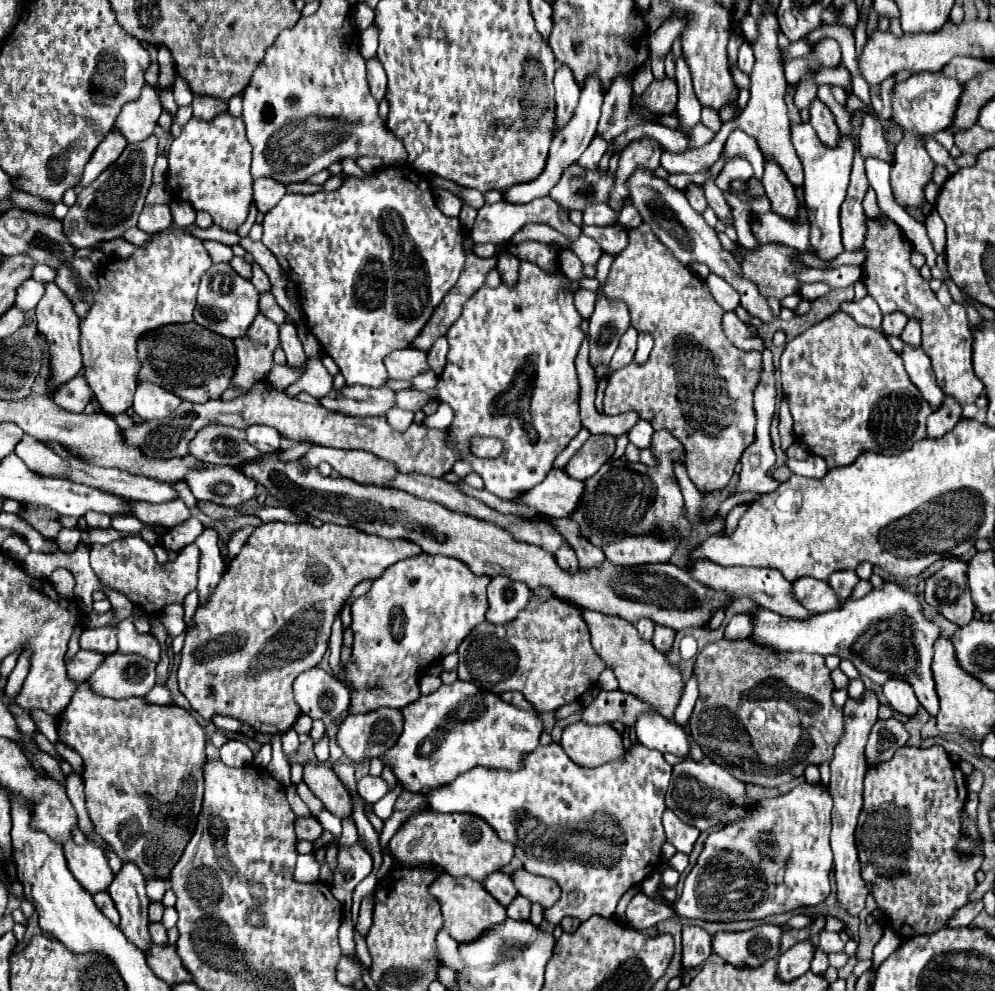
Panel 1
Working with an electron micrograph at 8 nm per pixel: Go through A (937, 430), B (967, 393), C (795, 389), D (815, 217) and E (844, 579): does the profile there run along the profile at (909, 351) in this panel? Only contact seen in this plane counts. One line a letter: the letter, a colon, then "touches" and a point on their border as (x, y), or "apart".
A: touches (940, 403)
B: touches (932, 369)
C: touches (914, 383)
D: apart
E: apart

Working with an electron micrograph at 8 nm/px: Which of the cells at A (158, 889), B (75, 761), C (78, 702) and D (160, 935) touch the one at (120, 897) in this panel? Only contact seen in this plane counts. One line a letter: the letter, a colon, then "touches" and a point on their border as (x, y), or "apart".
A: touches (146, 892)
B: apart
C: touches (138, 868)
D: touches (148, 932)

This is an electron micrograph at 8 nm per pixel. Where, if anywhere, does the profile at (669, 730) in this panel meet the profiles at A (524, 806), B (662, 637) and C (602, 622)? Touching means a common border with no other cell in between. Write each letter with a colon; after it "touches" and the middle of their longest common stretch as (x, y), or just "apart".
A: touches (650, 748)
B: apart
C: touches (665, 716)

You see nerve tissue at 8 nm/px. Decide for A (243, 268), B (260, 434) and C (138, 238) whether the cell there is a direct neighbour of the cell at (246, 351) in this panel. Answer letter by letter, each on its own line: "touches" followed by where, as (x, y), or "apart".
A: apart
B: apart
C: apart

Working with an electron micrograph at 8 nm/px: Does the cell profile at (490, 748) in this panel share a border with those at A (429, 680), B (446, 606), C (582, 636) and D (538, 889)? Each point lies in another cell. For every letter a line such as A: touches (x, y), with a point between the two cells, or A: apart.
A: touches (432, 692)
B: touches (411, 702)
C: touches (479, 687)
D: apart

